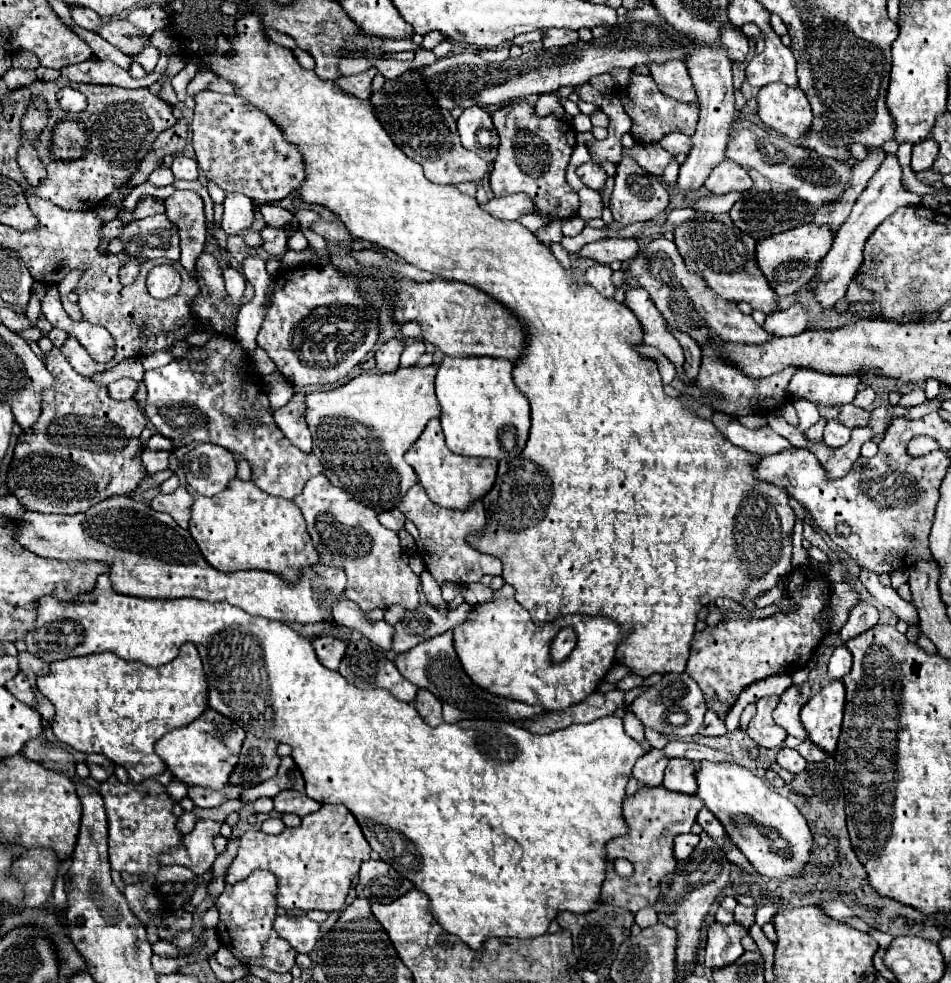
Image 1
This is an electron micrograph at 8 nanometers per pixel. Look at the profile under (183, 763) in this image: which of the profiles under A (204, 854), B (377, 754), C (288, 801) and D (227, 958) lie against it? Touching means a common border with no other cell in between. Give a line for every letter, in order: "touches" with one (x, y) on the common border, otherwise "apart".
A: apart
B: touches (228, 718)
C: apart
D: apart

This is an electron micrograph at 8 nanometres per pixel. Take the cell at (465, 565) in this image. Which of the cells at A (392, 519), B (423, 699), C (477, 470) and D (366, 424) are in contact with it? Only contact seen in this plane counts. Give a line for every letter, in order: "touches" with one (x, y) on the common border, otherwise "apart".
A: touches (402, 512)
B: apart
C: touches (444, 506)
D: touches (405, 493)

